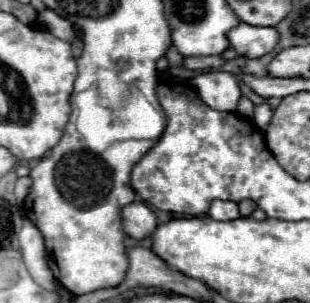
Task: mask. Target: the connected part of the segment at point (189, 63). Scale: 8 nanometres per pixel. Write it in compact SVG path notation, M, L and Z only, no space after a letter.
M187 57L183 59L183 67L185 69L195 69L195 71L203 71L203 69L219 69L225 61L221 57Z

